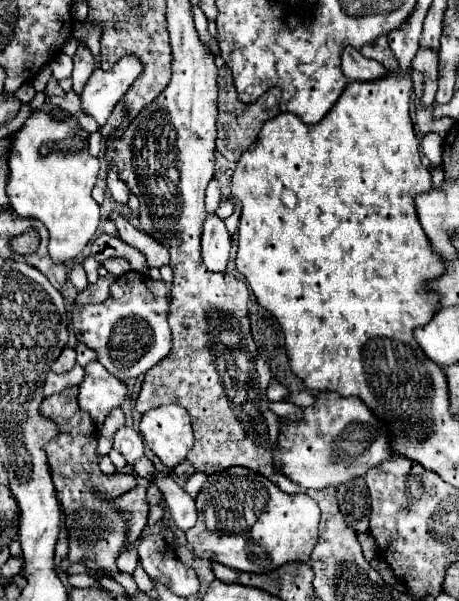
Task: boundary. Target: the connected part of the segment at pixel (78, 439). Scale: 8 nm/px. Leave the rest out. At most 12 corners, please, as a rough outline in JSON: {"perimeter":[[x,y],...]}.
{"perimeter":[[78,388],[42,402],[70,562],[116,574],[128,524],[114,502],[132,474],[98,468],[98,430]]}

